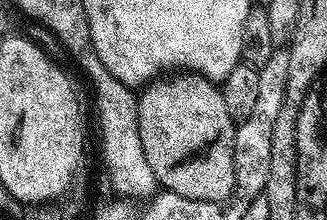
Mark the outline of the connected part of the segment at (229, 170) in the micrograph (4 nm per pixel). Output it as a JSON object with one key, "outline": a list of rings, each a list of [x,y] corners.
{"outline":[[[179,70],[174,74],[152,79],[138,93],[137,130],[141,136],[141,150],[145,150],[145,162],[149,162],[156,185],[160,189],[177,194],[181,198],[214,204],[223,204],[232,199],[235,190],[237,123],[233,118],[229,118],[222,92],[222,87],[209,77],[190,70]]]}

